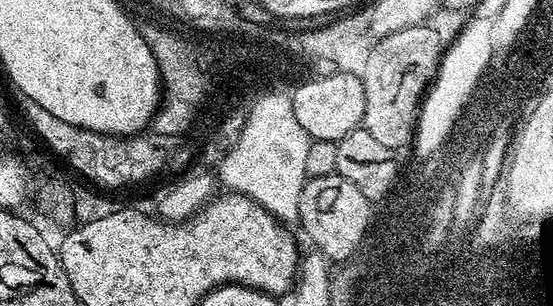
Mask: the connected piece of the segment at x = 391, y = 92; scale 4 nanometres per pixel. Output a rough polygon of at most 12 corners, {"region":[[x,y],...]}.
{"region":[[404,27],[363,55],[362,126],[413,145],[449,33]]}

